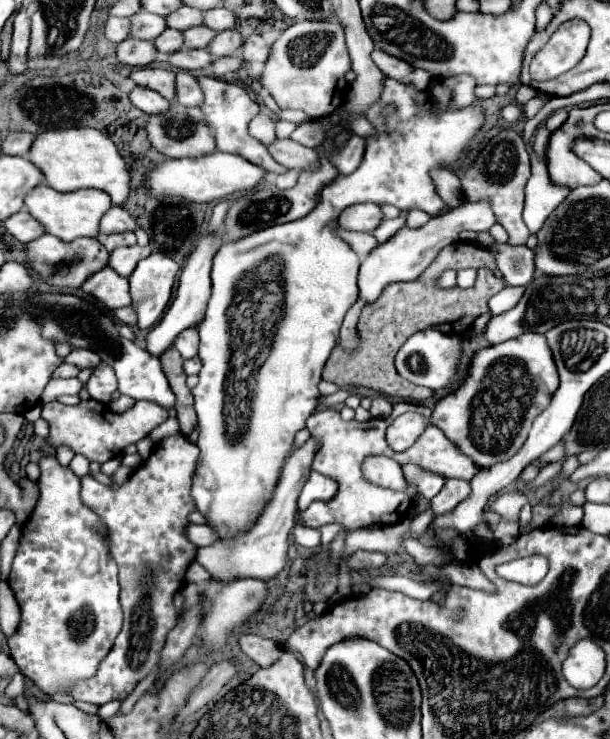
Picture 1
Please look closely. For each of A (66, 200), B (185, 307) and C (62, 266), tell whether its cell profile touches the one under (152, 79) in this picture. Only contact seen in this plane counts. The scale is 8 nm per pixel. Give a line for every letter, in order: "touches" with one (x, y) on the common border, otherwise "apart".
A: apart
B: apart
C: apart

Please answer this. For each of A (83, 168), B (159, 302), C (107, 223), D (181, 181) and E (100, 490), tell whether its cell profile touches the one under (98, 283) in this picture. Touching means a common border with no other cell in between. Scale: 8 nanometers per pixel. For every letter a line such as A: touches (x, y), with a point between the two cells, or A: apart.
A: apart
B: touches (129, 291)
C: apart
D: apart
E: apart

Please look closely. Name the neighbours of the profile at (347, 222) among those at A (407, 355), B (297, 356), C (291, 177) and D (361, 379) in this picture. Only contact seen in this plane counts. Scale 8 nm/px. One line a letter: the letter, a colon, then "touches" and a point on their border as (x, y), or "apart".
A: apart
B: touches (353, 205)
C: apart
D: apart

